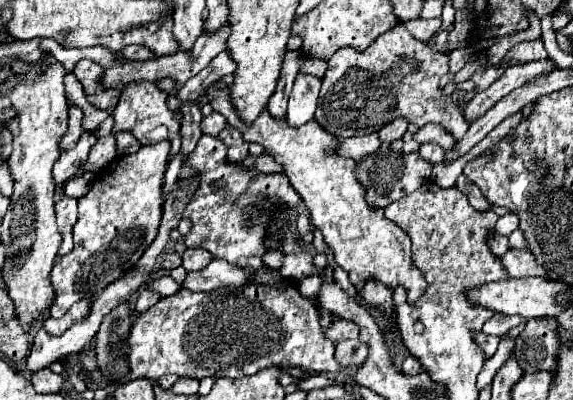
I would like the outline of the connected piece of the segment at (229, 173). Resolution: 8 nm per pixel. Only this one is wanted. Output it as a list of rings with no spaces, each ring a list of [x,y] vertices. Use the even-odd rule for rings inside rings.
[[[202,135],[196,149],[186,157],[178,181],[190,183],[198,181],[198,187],[190,201],[184,205],[182,219],[192,221],[192,229],[186,235],[186,247],[206,249],[212,259],[226,259],[230,265],[258,271],[264,267],[264,245],[270,221],[274,213],[294,213],[302,207],[300,195],[290,185],[284,173],[258,173],[240,163],[228,161],[228,147],[218,141],[218,137]]]

